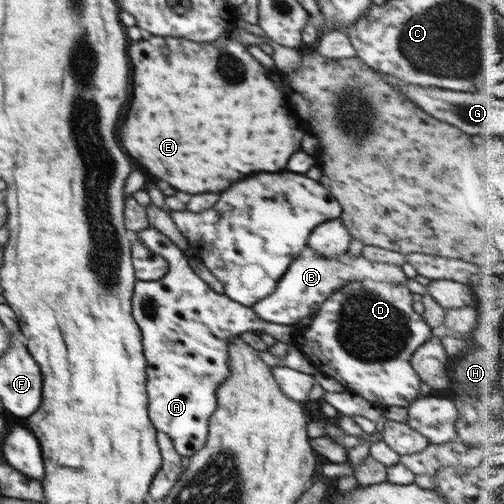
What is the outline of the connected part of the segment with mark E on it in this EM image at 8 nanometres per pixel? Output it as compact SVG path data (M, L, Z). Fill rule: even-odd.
M237 31L230 34L222 34L218 39L204 44L200 42L190 42L186 38L166 38L163 36L146 35L148 40L140 40L136 44L132 44L128 48L130 54L130 62L132 62L132 102L126 114L126 120L120 128L120 142L126 148L126 152L146 168L146 172L150 172L152 176L166 180L170 186L188 192L188 194L202 194L202 192L222 192L226 190L230 184L242 180L242 176L250 176L254 172L280 172L286 168L286 162L290 160L290 156L294 152L300 150L300 140L302 140L302 124L294 112L294 108L290 106L290 102L286 100L284 92L276 86L274 80L268 78L266 67L254 58L254 55L248 51L248 46L238 38Z

